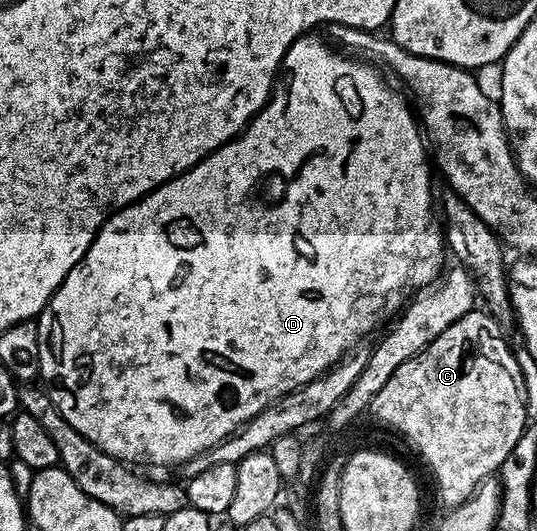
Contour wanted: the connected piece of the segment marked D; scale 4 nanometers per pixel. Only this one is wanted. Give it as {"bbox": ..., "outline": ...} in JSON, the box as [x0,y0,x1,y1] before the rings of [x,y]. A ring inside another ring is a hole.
{"bbox":[36,32,444,467],"outline":[[[314,32],[303,33],[301,38],[297,38],[286,49],[286,55],[282,58],[280,73],[274,83],[274,92],[270,99],[266,101],[266,107],[248,123],[245,130],[238,137],[233,138],[231,142],[225,142],[223,146],[216,148],[208,156],[204,156],[204,160],[200,160],[194,166],[185,167],[181,174],[176,175],[172,180],[168,180],[163,186],[157,186],[150,194],[145,194],[138,201],[133,202],[131,206],[126,206],[123,210],[117,211],[107,218],[106,223],[98,229],[98,234],[92,240],[88,252],[75,264],[72,272],[68,272],[68,276],[60,284],[60,288],[51,296],[50,303],[45,306],[36,319],[38,335],[40,336],[40,378],[49,387],[48,393],[52,404],[56,404],[60,416],[64,416],[64,420],[68,420],[68,424],[72,424],[72,428],[76,428],[76,432],[80,432],[80,436],[84,436],[89,442],[96,444],[96,448],[108,452],[112,457],[118,458],[124,463],[147,462],[150,466],[175,465],[174,467],[177,467],[181,463],[192,460],[192,456],[200,456],[200,452],[220,444],[224,439],[230,437],[232,432],[239,430],[245,422],[252,420],[252,416],[256,416],[261,410],[268,408],[268,404],[272,404],[280,396],[291,394],[292,391],[300,389],[304,384],[308,384],[328,373],[341,358],[345,358],[349,351],[355,349],[361,343],[358,341],[365,334],[370,334],[377,328],[378,317],[389,306],[399,305],[398,307],[401,307],[407,296],[413,295],[421,290],[423,286],[433,286],[435,282],[439,281],[440,275],[443,273],[444,230],[439,223],[438,226],[434,223],[434,214],[436,218],[436,194],[434,198],[434,190],[430,187],[432,166],[428,161],[428,150],[424,145],[419,123],[416,121],[415,115],[414,118],[410,115],[409,104],[402,99],[403,91],[401,89],[398,89],[399,91],[393,90],[382,79],[383,71],[377,65],[371,64],[361,57],[351,56],[349,53],[335,48],[325,37],[323,37],[324,39],[317,38],[316,35],[317,33]]]}

